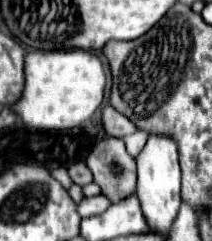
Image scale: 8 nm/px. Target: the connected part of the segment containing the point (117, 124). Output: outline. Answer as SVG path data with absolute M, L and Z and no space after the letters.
M110 104L102 112L102 124L106 134L114 138L124 138L128 134L138 132L138 126L132 120L128 120L124 114L120 114L116 108L112 108Z

